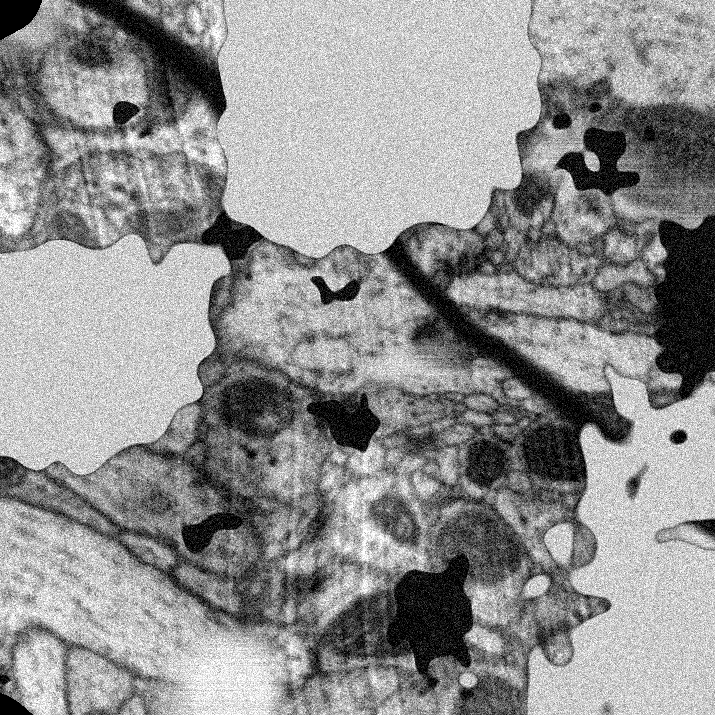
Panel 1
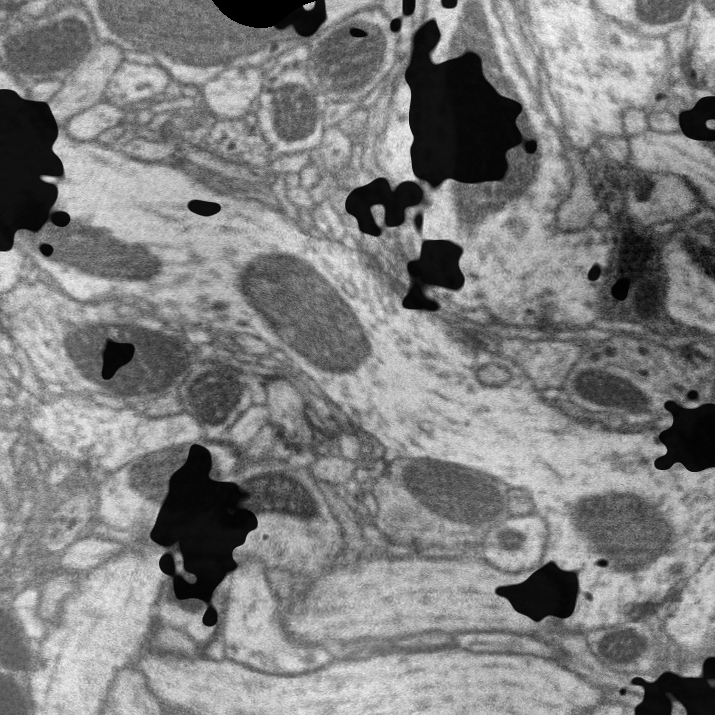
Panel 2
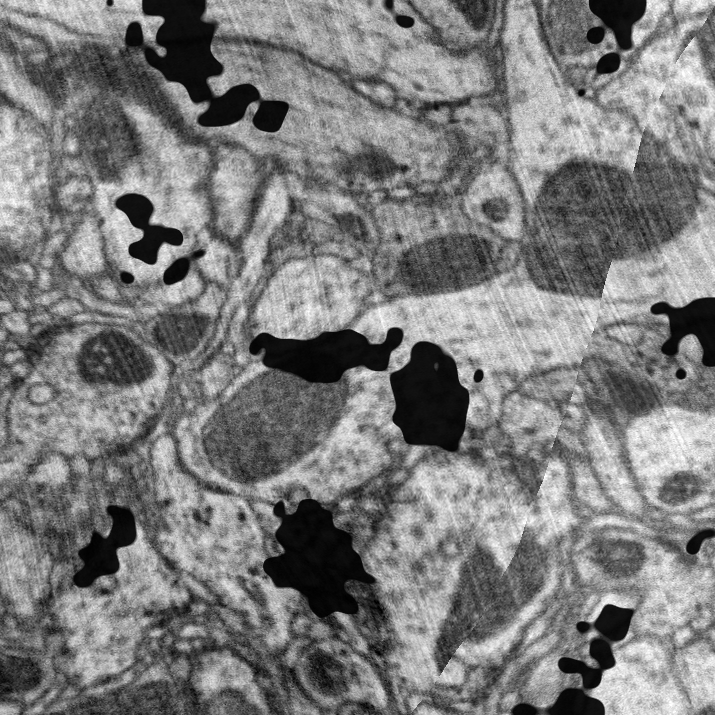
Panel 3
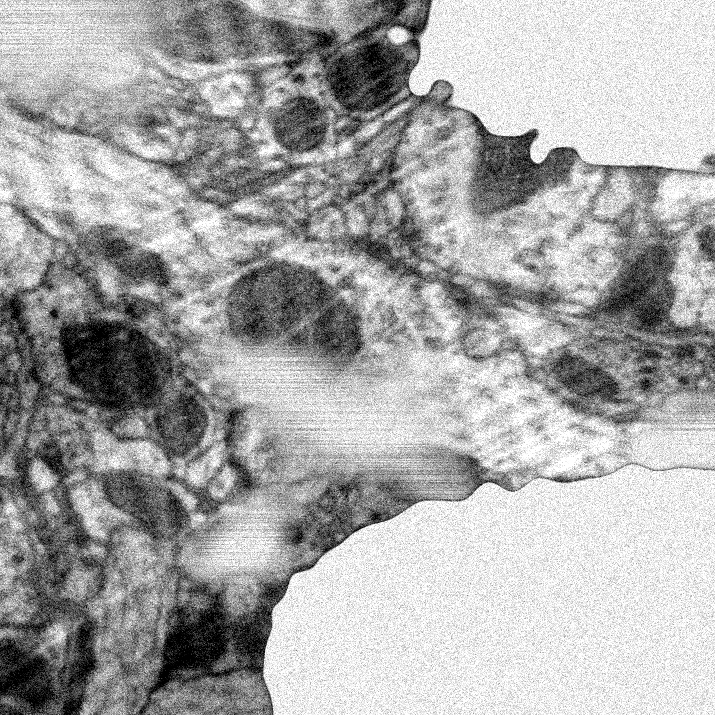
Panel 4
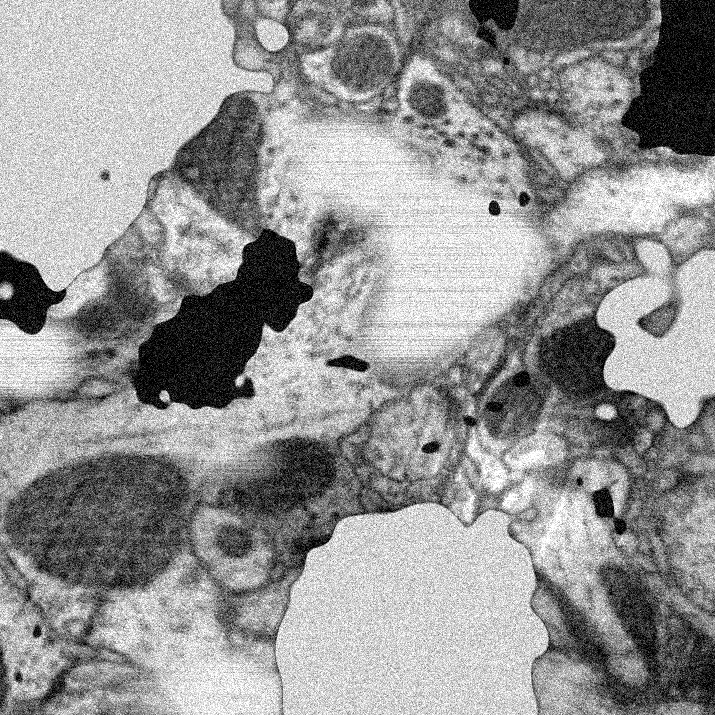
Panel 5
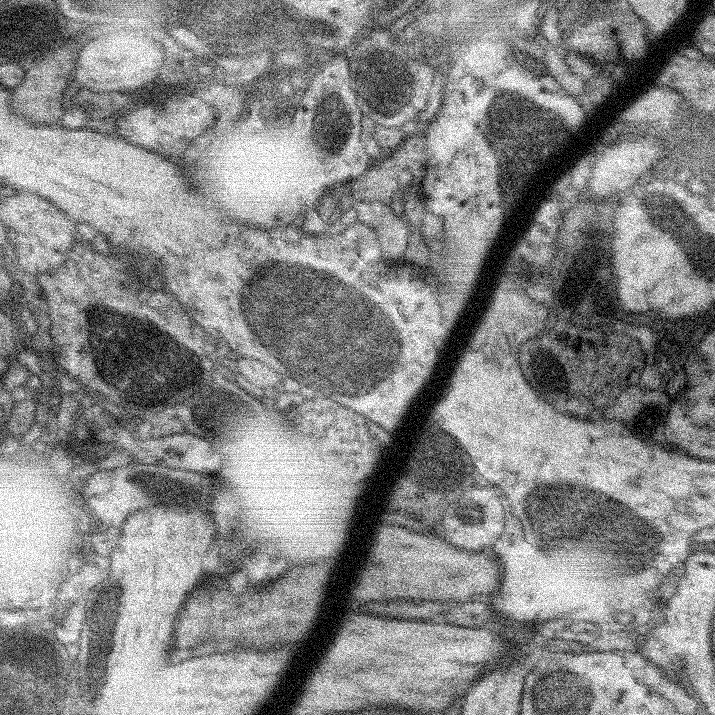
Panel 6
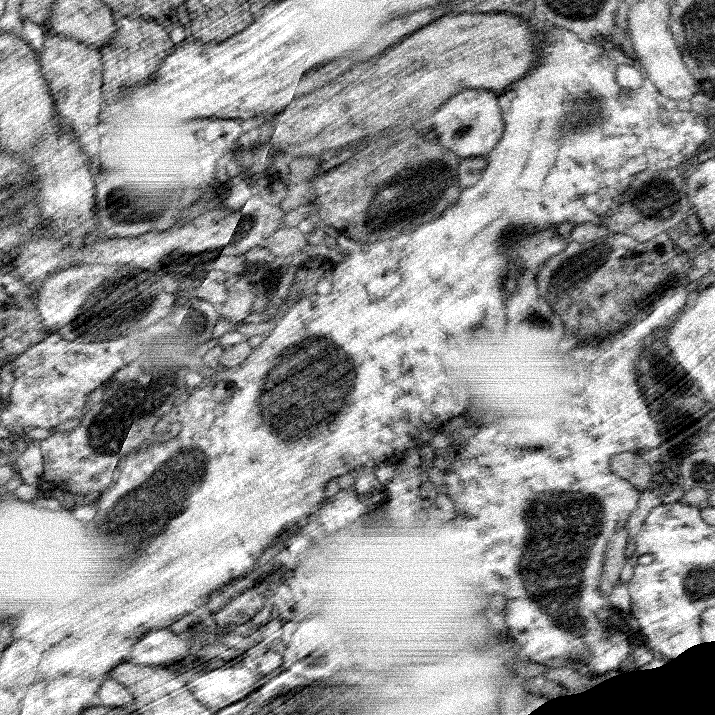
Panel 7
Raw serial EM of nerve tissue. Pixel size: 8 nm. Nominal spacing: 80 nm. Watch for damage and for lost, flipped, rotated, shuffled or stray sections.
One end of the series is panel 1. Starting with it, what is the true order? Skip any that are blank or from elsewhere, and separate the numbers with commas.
1, 7, 2, 4, 6, 5, 3

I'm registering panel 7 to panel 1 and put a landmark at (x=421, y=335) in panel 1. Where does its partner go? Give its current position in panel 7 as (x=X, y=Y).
(x=335, y=367)

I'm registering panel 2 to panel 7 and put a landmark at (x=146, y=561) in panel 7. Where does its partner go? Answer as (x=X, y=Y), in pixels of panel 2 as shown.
(x=68, y=198)

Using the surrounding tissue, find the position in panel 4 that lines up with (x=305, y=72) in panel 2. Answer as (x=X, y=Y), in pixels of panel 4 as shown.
(x=318, y=87)

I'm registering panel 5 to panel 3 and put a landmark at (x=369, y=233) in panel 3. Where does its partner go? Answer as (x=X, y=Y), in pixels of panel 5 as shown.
(x=362, y=501)

